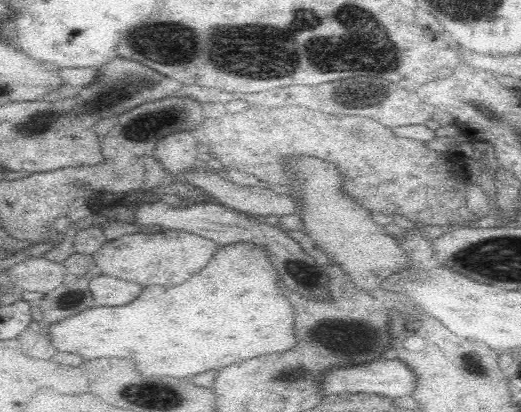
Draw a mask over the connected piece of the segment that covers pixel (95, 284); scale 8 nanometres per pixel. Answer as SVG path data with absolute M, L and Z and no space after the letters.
M98 275L88 281L88 289L98 305L126 305L142 291L142 287L136 283L120 281L108 275Z

